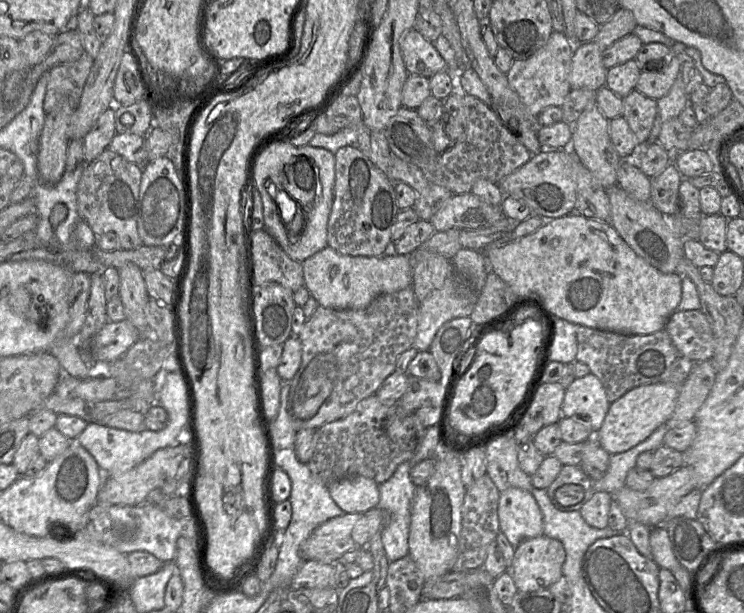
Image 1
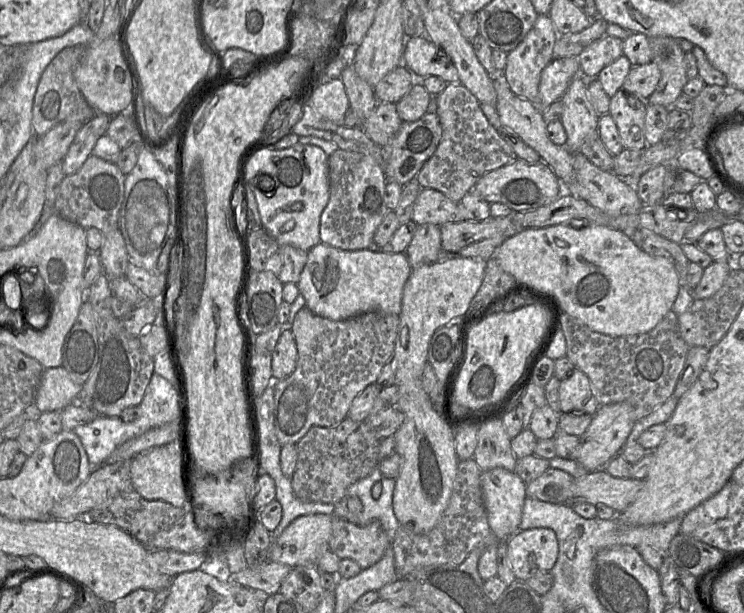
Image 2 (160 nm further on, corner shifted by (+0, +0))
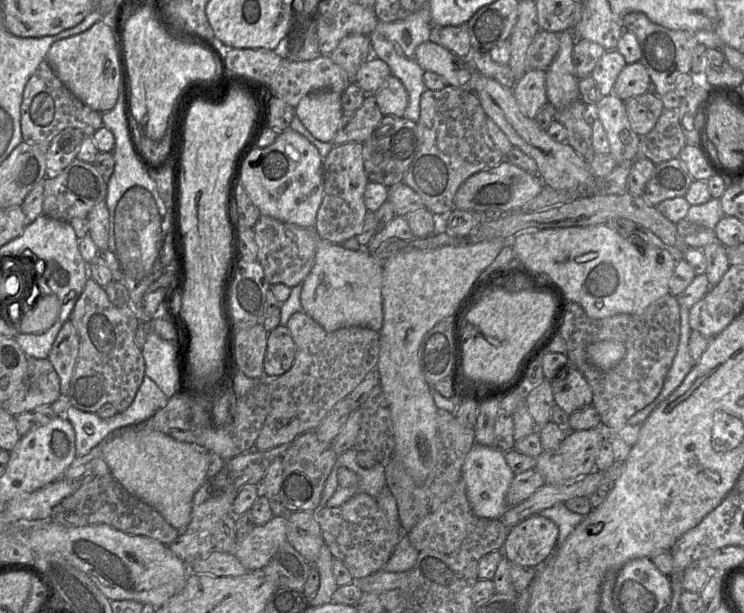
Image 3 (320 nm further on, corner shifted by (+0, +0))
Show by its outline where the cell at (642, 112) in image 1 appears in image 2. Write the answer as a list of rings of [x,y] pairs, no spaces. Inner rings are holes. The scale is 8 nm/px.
[[[620,89],[610,98],[609,113],[614,119],[624,148],[643,150],[647,147],[645,138],[645,117],[647,99]]]

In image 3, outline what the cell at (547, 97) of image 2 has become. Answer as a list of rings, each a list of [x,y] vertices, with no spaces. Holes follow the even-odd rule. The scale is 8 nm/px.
[[[529,69],[512,90],[521,112],[533,119],[548,103],[545,70]]]

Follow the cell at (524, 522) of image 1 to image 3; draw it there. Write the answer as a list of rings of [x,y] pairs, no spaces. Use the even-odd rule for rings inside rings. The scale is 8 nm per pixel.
[[[475,443],[464,460],[461,477],[466,485],[471,509],[477,518],[500,519],[508,508],[506,494],[515,474],[508,466],[504,453],[495,446]]]

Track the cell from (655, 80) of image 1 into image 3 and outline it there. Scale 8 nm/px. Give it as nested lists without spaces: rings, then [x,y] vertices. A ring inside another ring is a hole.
[[[640,61],[626,64],[618,75],[611,94],[623,101],[642,95],[649,90],[650,80],[646,67]]]

